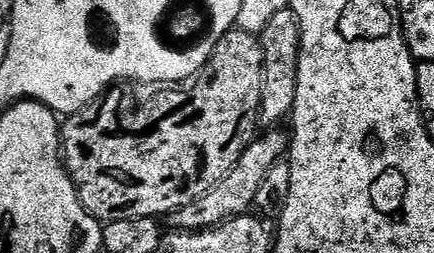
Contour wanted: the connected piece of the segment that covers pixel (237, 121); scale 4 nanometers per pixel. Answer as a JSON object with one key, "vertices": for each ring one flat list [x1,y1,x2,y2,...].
{"vertices":[[232,29,230,31,226,31,222,37,219,38,217,42,215,42,215,48,213,49,213,53,209,57,209,61,205,61,205,65,202,69,196,74,191,76,189,79,183,80,181,85,148,85,146,83,134,83,131,81,123,81,118,85,112,86,110,90,106,92,98,101,91,103,87,107,82,107,79,111,74,111,72,115,66,116,65,122,61,127,61,134,63,137,63,158,67,164,67,172,71,175,72,181,75,182,75,188,79,191,79,196,81,197,81,201,85,205,85,209,89,214,92,215,93,218,98,219,100,223,112,223,113,221,129,221,129,217,167,217,170,216,172,211,176,211,177,209,181,209,185,205,189,205,195,199,199,199,204,195,209,189,213,189,216,185,222,181,226,175,229,174,231,170,237,165,237,161,241,157,241,153,245,153,245,149,251,143,251,140,256,138,257,130,255,131,255,127,258,128,260,126,259,121,259,110,261,109,261,89,263,88,263,50,261,49,261,45,259,44,259,37,254,35,253,33,245,33,244,31,240,31,238,29]]}

